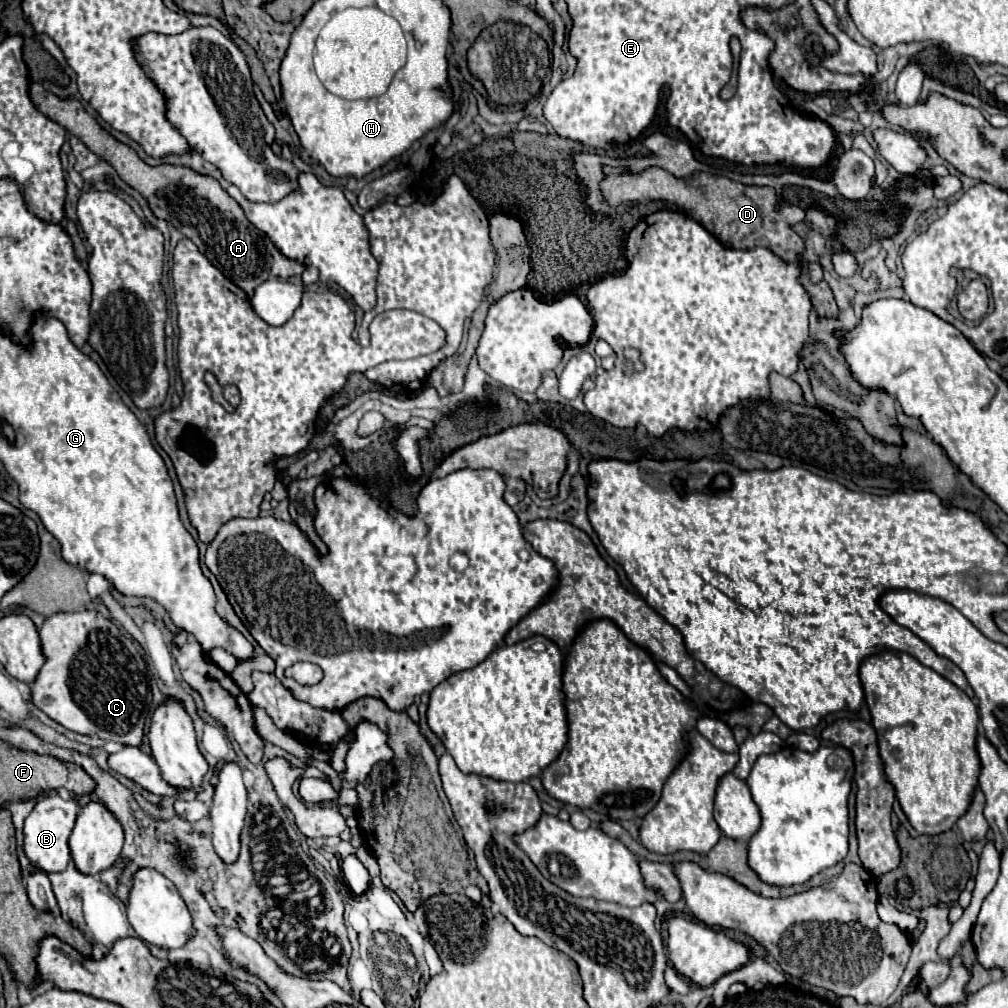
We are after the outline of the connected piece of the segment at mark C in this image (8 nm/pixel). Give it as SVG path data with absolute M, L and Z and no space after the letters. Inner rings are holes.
M96 610L72 614L58 612L44 620L38 634L46 662L40 668L36 680L30 684L32 704L68 730L122 742L128 746L140 746L144 736L144 722L152 710L152 688L148 666L134 640Z

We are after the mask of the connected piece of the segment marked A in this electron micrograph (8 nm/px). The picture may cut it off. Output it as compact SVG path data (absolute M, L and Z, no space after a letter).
M32 82L30 84L30 100L32 104L50 120L62 124L70 134L80 138L90 152L94 152L98 158L106 160L118 176L132 188L136 188L146 200L150 210L156 218L166 220L174 224L180 232L184 232L186 238L190 238L202 254L210 258L210 262L224 272L234 284L238 284L248 296L254 292L258 284L262 284L268 278L290 278L300 276L304 266L296 260L286 258L270 238L266 238L264 232L254 228L250 220L246 220L246 214L242 212L240 204L220 186L218 180L212 176L200 174L188 166L174 166L174 164L160 164L160 166L148 166L132 146L118 142L110 132L106 132L96 118L92 118L80 100L76 98L58 98L52 92L44 90L42 84Z

